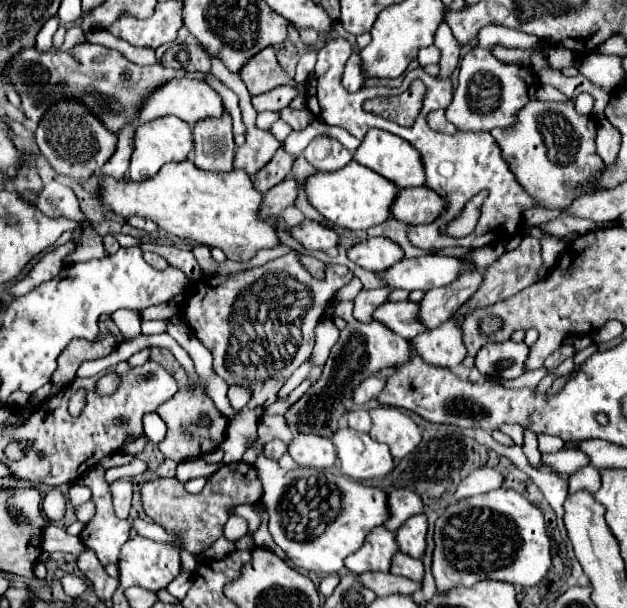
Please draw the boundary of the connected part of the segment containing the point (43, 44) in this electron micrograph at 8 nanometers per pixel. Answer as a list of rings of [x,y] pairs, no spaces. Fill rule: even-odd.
[[[58,17],[48,19],[48,23],[40,29],[40,33],[36,37],[36,49],[38,51],[46,51],[52,47],[52,35],[56,33],[56,29],[58,29]]]

